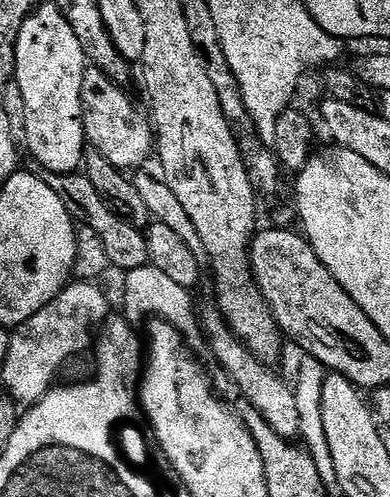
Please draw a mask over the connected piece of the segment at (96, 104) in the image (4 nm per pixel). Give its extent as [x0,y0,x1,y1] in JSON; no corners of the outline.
[81,67,153,171]

